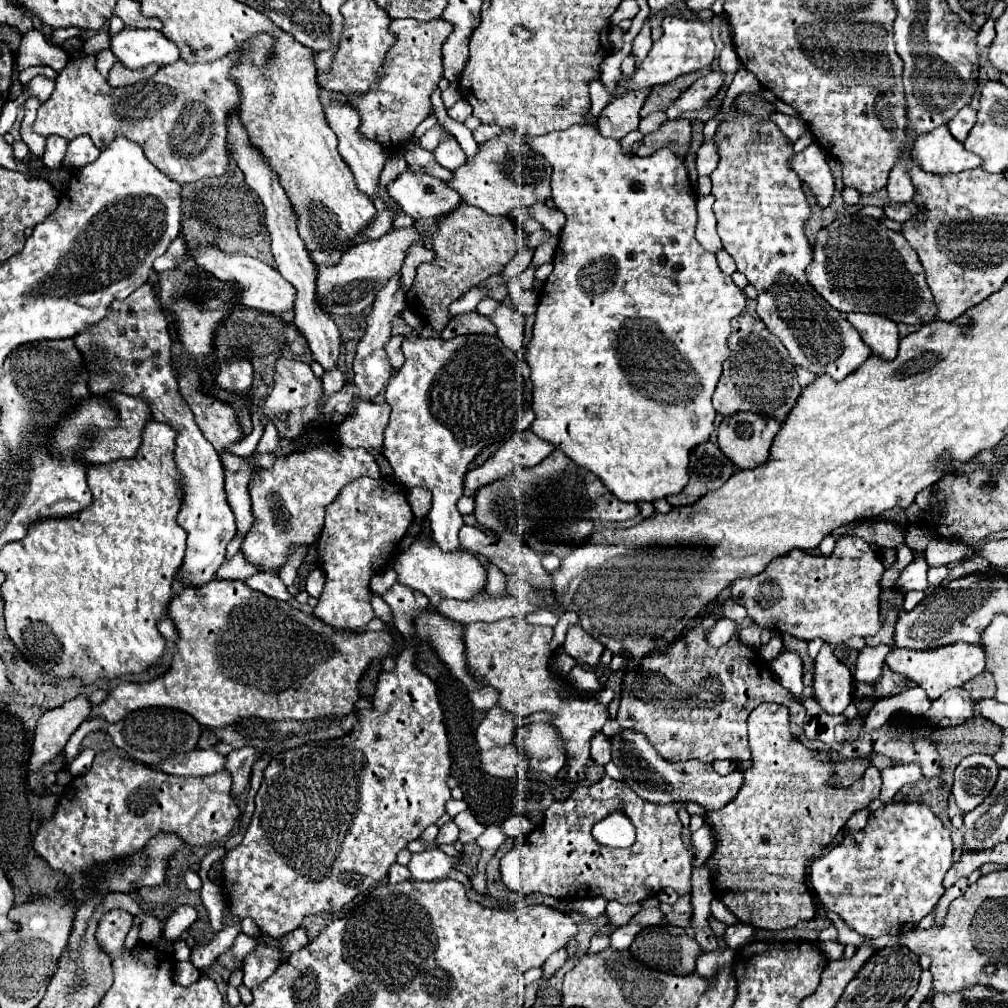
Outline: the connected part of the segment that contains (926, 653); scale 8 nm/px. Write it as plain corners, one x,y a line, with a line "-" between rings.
956,642
950,646
940,646
932,650
908,650
908,648
894,648
886,656
886,664
892,672
898,672
910,680
914,680
920,688
926,690
930,700
940,698
946,690
964,686
968,680
984,672
984,648
976,644

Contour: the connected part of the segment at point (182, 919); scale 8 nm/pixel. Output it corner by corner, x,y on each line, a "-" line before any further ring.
184,906
184,908
178,908
168,920
166,920
166,928
164,928
164,938
166,940
174,940
178,938
194,920
198,918
198,912
192,908
192,906

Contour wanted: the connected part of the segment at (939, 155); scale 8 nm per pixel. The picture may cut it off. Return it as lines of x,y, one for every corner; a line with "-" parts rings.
946,124
922,134
914,144
914,160
934,174
952,174
970,168
978,168
982,158
968,152
962,142
958,142

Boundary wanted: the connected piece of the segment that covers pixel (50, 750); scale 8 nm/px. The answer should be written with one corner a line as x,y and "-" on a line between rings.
78,696
68,704
44,712
38,718
32,742
32,754
28,758
28,772
40,772
42,766
54,760
66,746
68,738
88,718
92,704
86,696

